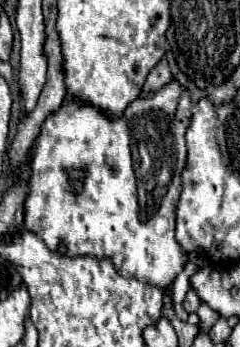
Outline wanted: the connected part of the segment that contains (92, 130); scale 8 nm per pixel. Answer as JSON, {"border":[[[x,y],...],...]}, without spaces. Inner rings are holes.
{"border":[[[171,81],[169,85],[165,85],[165,89],[161,89],[161,93],[155,93],[153,97],[141,101],[135,99],[123,113],[123,117],[119,119],[109,119],[105,117],[99,109],[93,109],[89,105],[81,105],[79,101],[73,99],[65,99],[61,109],[57,113],[53,113],[53,117],[47,117],[43,127],[41,127],[41,135],[37,137],[37,143],[31,149],[31,175],[27,179],[29,185],[29,193],[25,197],[25,229],[29,229],[31,233],[39,235],[45,245],[55,251],[57,243],[63,241],[67,245],[67,255],[69,257],[79,257],[79,255],[89,255],[89,257],[109,257],[117,269],[121,269],[121,273],[125,273],[125,277],[137,277],[139,281],[157,285],[157,287],[167,287],[181,271],[183,265],[187,261],[187,253],[181,249],[181,245],[175,241],[175,207],[181,195],[181,169],[185,167],[185,159],[187,159],[187,145],[185,145],[185,129],[189,125],[189,109],[191,109],[191,99],[189,93],[177,83]],[[69,167],[85,167],[87,175],[85,175],[85,183],[83,183],[83,191],[79,195],[69,193],[69,179],[65,175],[65,169]]]}

